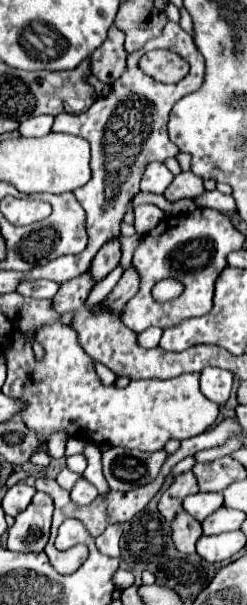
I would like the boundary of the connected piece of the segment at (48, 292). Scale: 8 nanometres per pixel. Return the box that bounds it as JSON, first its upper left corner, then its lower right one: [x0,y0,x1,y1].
[17,279,59,299]

